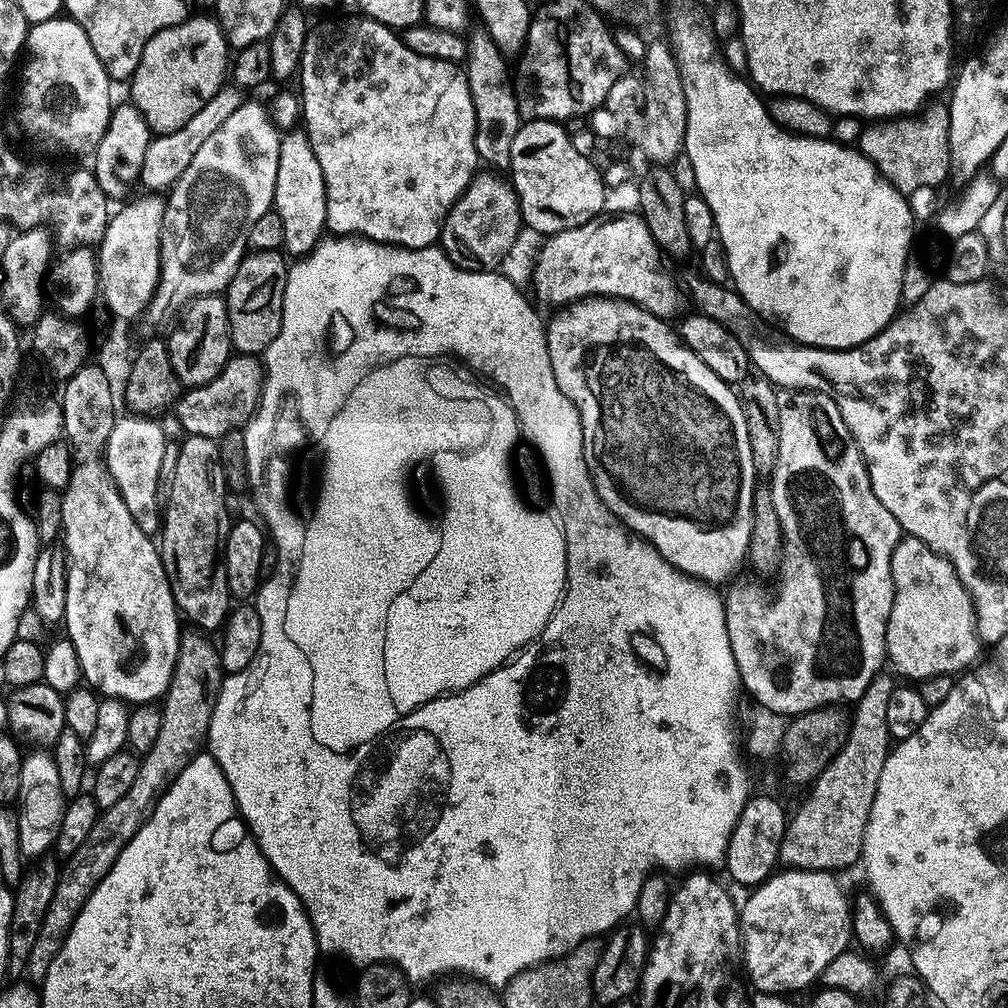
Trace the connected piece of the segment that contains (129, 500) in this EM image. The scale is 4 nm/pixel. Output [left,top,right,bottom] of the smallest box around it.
[102,414,168,537]

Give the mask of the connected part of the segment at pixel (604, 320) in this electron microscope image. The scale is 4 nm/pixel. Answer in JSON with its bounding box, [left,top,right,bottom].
[546,296,758,582]

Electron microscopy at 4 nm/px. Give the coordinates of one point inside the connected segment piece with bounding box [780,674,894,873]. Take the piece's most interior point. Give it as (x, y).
(827, 832)

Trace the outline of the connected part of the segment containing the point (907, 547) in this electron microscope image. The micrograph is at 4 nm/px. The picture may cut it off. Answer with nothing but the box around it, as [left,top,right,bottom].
[886,534,982,682]

